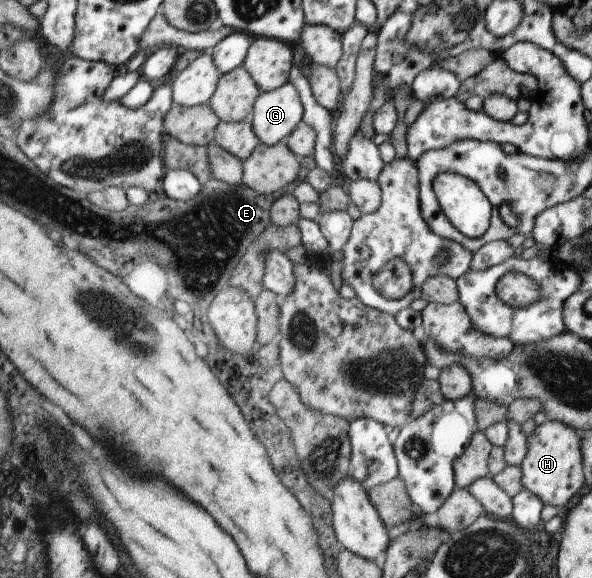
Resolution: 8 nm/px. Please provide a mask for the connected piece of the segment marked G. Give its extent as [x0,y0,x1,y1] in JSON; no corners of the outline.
[250,83,303,147]

